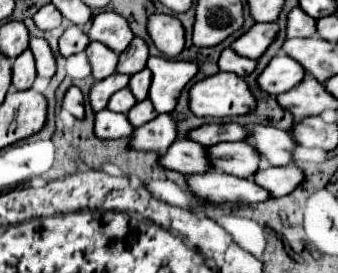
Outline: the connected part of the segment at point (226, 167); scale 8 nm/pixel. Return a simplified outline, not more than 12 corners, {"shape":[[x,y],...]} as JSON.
{"shape":[[248,142],[210,146],[216,170],[254,178],[260,154]]}

